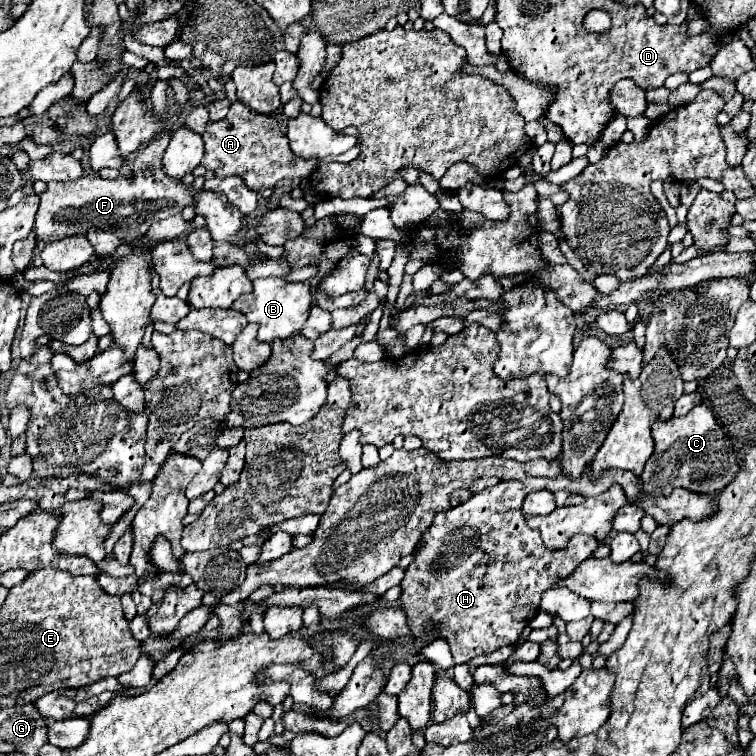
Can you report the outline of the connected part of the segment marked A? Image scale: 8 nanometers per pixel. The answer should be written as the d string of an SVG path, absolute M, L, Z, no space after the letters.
M234 102L230 106L230 112L224 120L208 122L202 138L206 144L206 152L202 158L204 168L212 170L218 178L232 174L242 176L244 184L256 192L274 188L276 182L282 178L308 178L316 166L312 164L312 160L296 160L296 156L292 156L288 138L272 116L252 112L240 102Z

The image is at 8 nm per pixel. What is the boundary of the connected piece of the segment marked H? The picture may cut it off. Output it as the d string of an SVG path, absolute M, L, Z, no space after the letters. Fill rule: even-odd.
M586 468L578 480L562 472L556 478L540 478L538 476L538 478L526 478L526 480L498 482L494 488L470 496L466 502L450 508L448 512L438 513L432 526L428 528L428 532L424 532L422 538L426 544L422 548L418 548L414 562L408 566L406 576L400 582L400 586L402 586L400 608L404 608L404 612L408 616L408 626L410 626L412 638L414 640L444 638L450 644L450 650L452 650L456 664L468 664L476 656L486 656L502 646L518 644L524 626L538 614L542 594L548 588L552 588L560 578L568 576L582 560L586 560L598 544L596 538L576 534L568 542L568 548L560 548L560 550L544 548L540 532L532 530L526 524L526 516L522 512L524 496L532 490L545 488L553 493L568 490L584 494L588 498L588 496L598 496L600 492L608 490L612 484L620 484L632 504L638 504L638 498L642 498L642 510L648 516L652 516L658 524L672 524L682 518L700 520L700 518L708 516L708 512L712 512L712 496L710 494L696 494L696 492L688 492L684 488L674 488L672 494L654 498L644 492L642 480L628 470L604 470L594 482L592 482L590 468ZM532 604L534 604L534 612L526 612ZM428 622L434 622L432 630L426 630Z

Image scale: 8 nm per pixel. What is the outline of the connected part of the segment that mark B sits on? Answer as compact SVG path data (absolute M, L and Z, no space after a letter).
M258 278L252 282L254 290L244 294L232 304L232 308L242 310L248 322L258 324L258 340L272 344L274 340L286 340L302 332L304 322L308 318L312 296L310 296L310 282L286 282L282 278Z

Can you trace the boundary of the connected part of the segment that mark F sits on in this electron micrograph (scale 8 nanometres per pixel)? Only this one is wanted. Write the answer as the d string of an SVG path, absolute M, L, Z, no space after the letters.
M166 126L156 138L152 138L152 142L144 150L140 150L136 154L132 170L136 172L138 182L130 182L128 178L116 178L116 180L100 178L98 180L96 176L84 176L74 182L48 182L46 192L40 194L40 208L38 208L36 224L34 224L36 242L60 240L64 236L80 236L80 234L86 234L88 230L106 230L106 232L112 232L114 236L118 236L122 242L132 244L144 236L144 232L152 226L152 222L160 222L168 216L180 214L184 206L192 206L194 198L192 198L190 190L186 190L182 182L167 176L163 170L162 157L168 142L170 142L170 136L172 136L172 130L170 130L170 126Z

